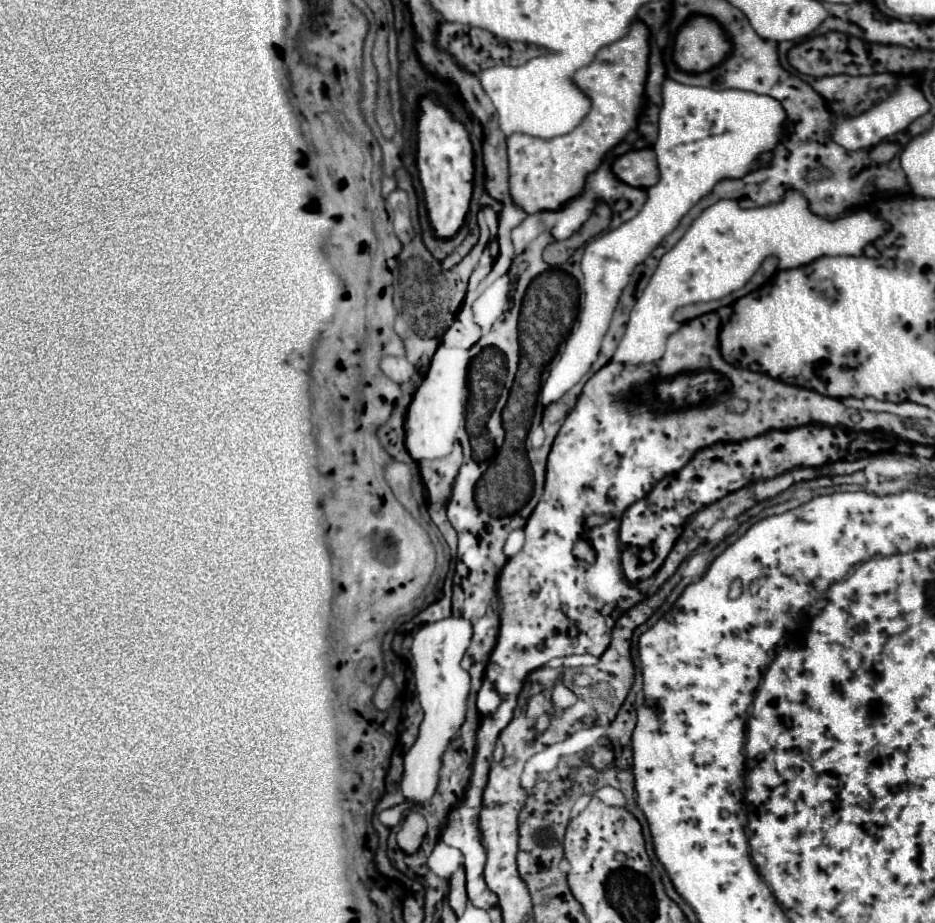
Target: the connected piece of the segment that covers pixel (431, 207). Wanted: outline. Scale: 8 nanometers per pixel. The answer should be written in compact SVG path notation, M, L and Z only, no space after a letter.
M424 95L418 101L418 107L420 107L420 117L418 117L416 167L424 187L428 217L436 231L436 237L448 239L464 223L464 217L470 205L472 175L474 175L472 143L464 125L456 121L448 109L438 107L434 103L434 95Z

